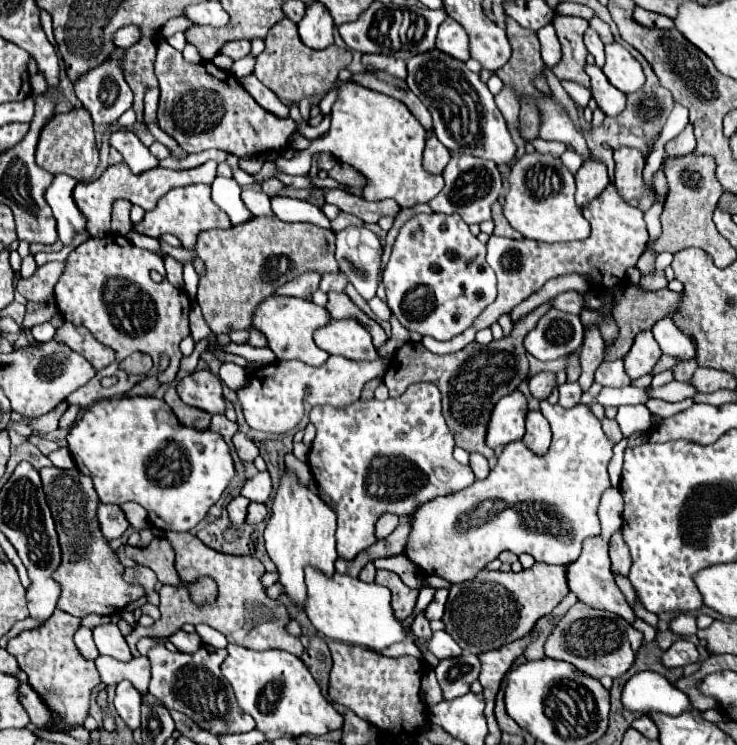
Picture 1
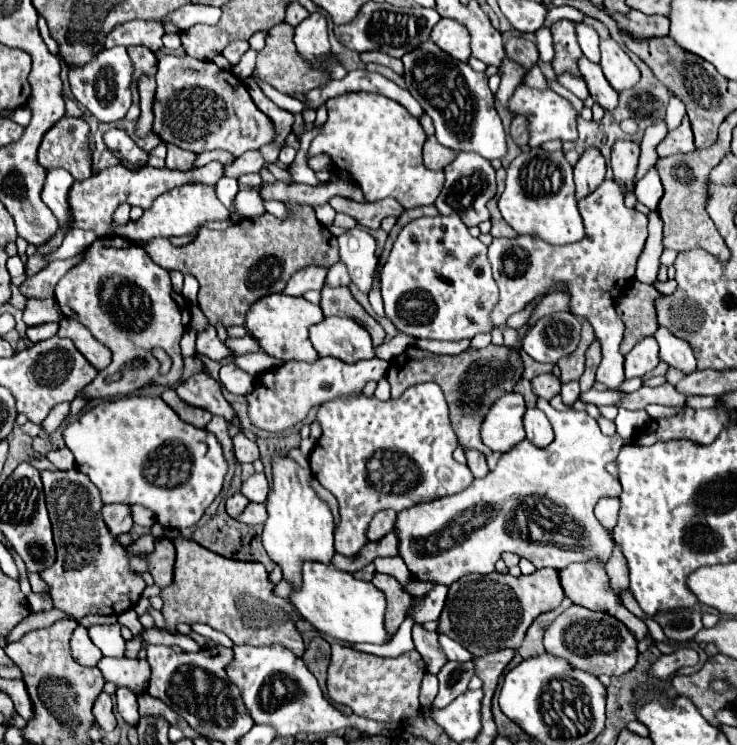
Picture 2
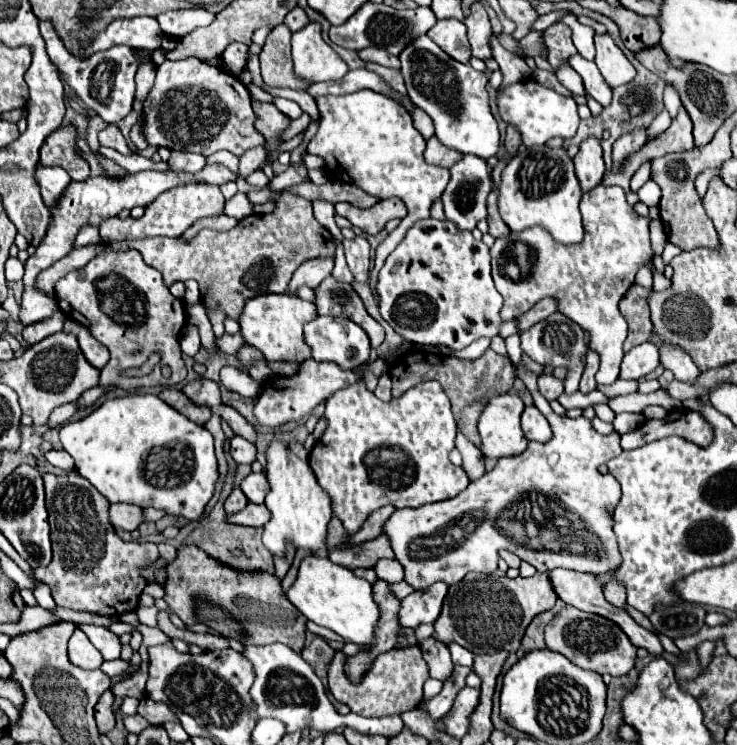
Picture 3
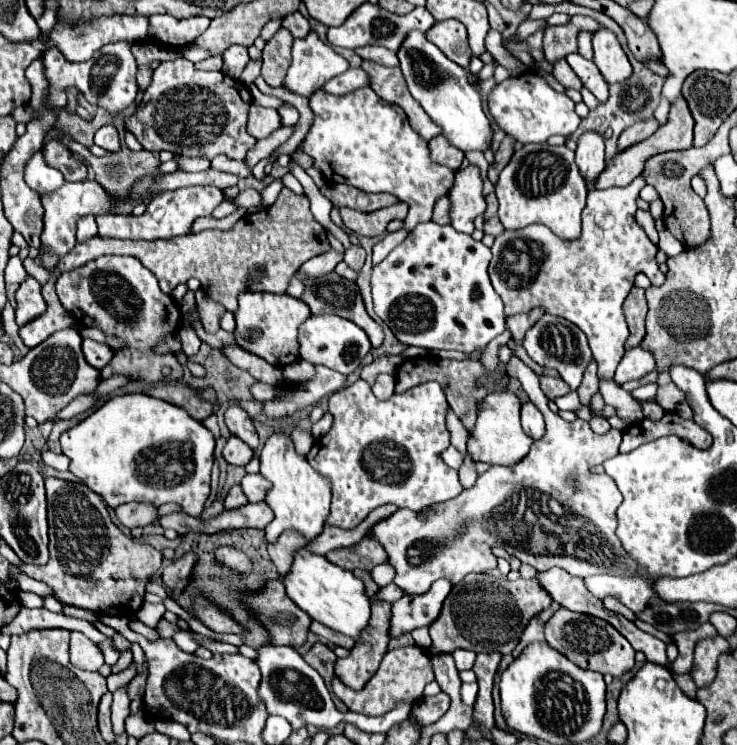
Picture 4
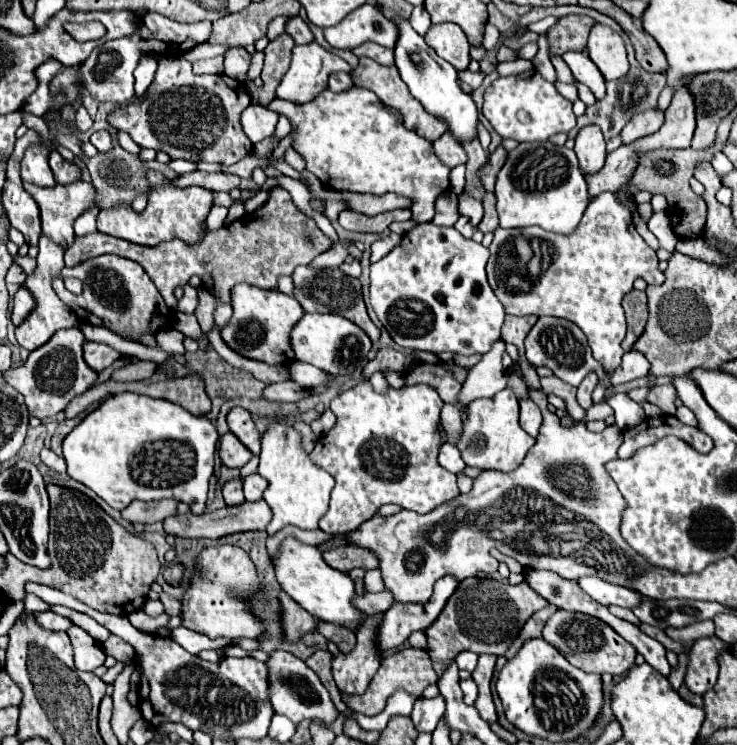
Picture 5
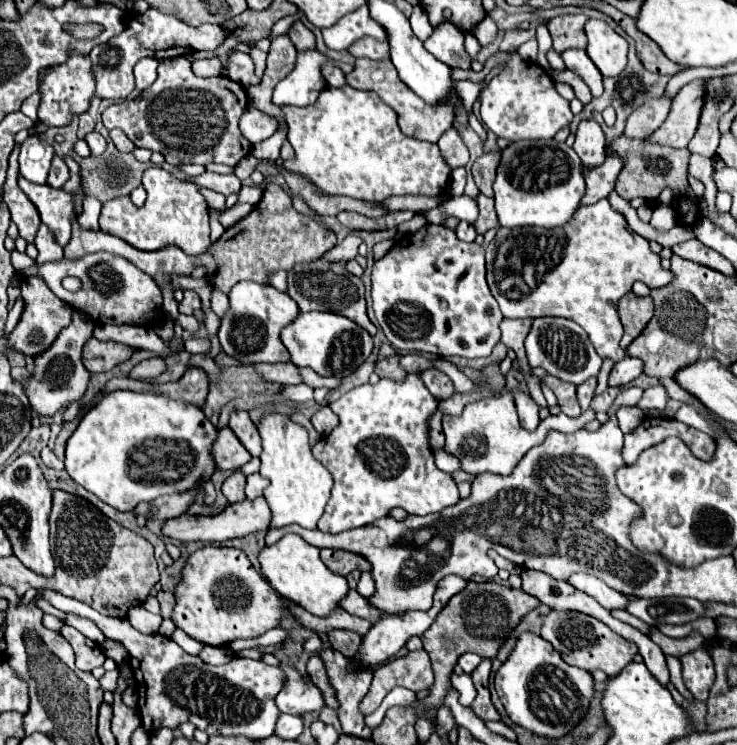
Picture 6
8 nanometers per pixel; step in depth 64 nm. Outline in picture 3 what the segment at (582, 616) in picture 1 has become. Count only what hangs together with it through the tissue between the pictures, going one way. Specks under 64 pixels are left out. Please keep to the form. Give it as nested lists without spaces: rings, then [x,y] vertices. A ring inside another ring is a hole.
[[[564,606],[556,614],[556,618],[546,626],[546,648],[566,656],[572,664],[584,670],[610,674],[610,676],[628,674],[634,668],[634,660],[636,660],[636,646],[628,640],[622,628],[618,628],[618,624],[614,624],[604,616],[588,614],[572,606]]]

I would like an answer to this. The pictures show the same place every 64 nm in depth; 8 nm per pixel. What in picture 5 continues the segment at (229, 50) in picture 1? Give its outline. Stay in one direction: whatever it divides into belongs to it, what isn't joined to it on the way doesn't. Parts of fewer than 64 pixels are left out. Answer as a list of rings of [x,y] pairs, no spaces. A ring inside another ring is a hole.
[[[230,48],[224,54],[224,74],[226,76],[232,76],[234,80],[244,82],[248,66],[250,66],[250,54],[244,48]]]

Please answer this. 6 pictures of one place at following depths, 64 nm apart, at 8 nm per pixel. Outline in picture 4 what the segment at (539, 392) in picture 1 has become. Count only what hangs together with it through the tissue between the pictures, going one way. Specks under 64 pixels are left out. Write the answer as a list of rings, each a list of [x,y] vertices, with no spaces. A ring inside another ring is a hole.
[[[540,376],[540,388],[548,396],[548,400],[554,400],[570,392],[570,388],[564,384],[562,378],[550,378],[550,376]]]

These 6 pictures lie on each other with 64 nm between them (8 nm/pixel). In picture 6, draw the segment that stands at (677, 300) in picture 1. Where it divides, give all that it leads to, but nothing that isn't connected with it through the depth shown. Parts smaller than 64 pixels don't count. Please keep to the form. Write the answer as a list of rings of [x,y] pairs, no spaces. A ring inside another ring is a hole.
[[[628,292],[620,298],[618,312],[624,324],[624,338],[620,346],[626,350],[634,338],[640,336],[648,320],[652,318],[652,298],[650,296],[636,296],[634,292]]]

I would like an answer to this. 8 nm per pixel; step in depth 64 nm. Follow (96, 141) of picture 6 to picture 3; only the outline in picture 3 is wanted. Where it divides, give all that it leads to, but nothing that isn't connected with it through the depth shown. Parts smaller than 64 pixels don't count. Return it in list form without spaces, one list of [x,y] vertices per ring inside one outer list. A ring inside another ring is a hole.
[[[108,126],[104,128],[100,134],[98,134],[98,140],[102,146],[108,146],[108,148],[114,148],[118,150],[120,154],[126,154],[126,156],[134,156],[136,152],[128,146],[128,142],[124,140],[122,132],[116,128],[116,126]]]

